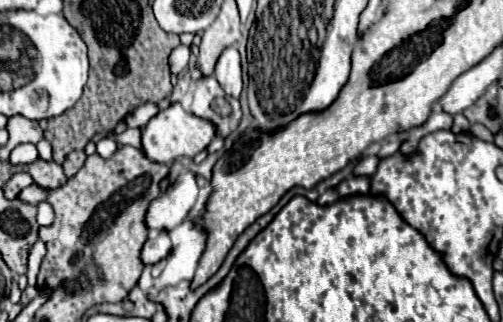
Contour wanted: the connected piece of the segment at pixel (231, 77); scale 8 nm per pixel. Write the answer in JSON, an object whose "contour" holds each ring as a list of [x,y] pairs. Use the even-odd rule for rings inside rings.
{"contour":[[[228,46],[220,54],[220,58],[216,62],[214,76],[218,78],[222,90],[228,96],[234,96],[234,98],[240,96],[240,92],[242,92],[242,70],[240,70],[240,54],[234,46]]]}

